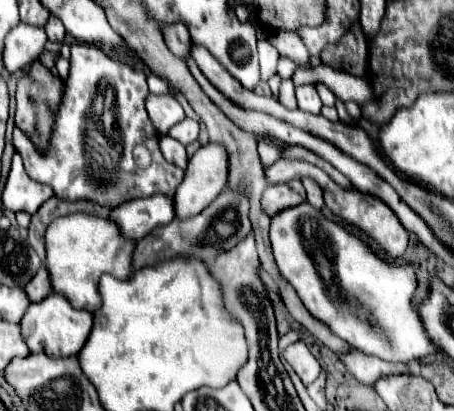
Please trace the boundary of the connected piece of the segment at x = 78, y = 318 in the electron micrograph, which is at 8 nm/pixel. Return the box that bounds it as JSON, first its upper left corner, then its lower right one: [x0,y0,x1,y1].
[21,293,93,357]

